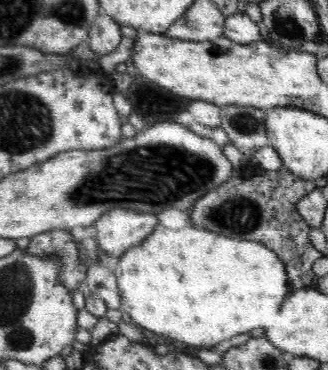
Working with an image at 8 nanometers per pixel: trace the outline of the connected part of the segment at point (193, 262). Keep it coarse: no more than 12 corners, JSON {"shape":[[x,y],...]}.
{"shape":[[157,224],[114,275],[128,321],[217,347],[279,312],[257,241]]}

